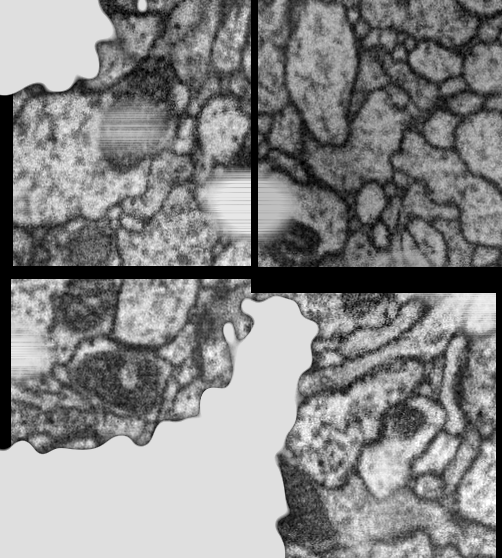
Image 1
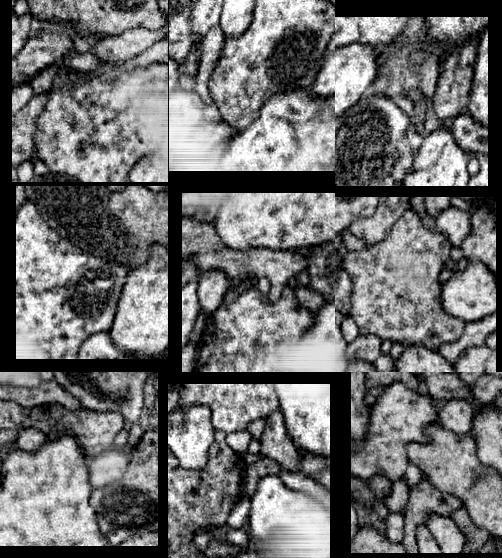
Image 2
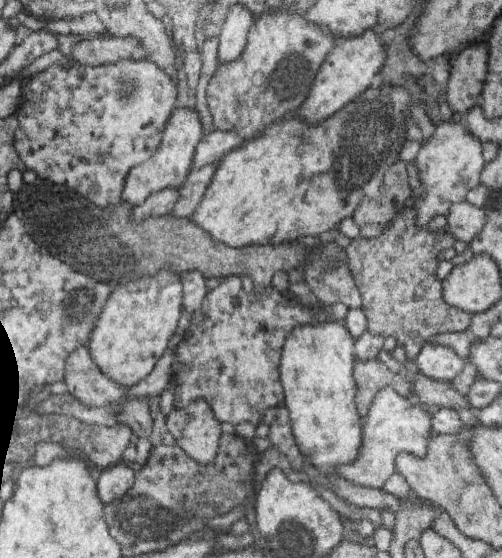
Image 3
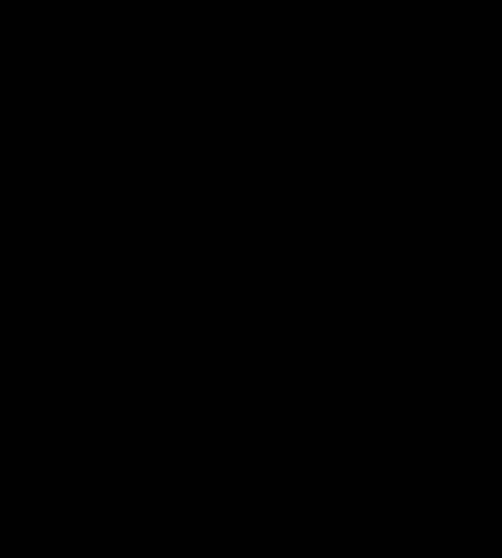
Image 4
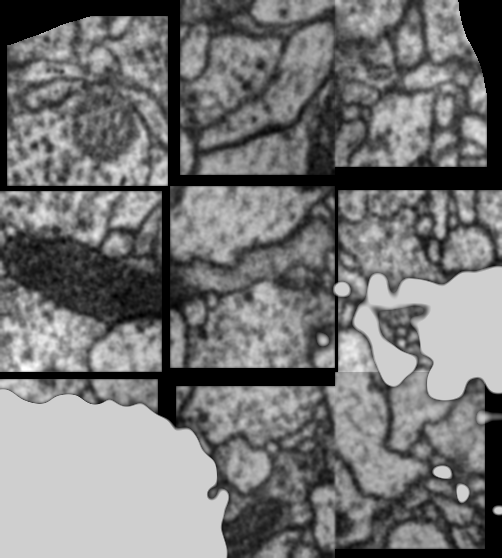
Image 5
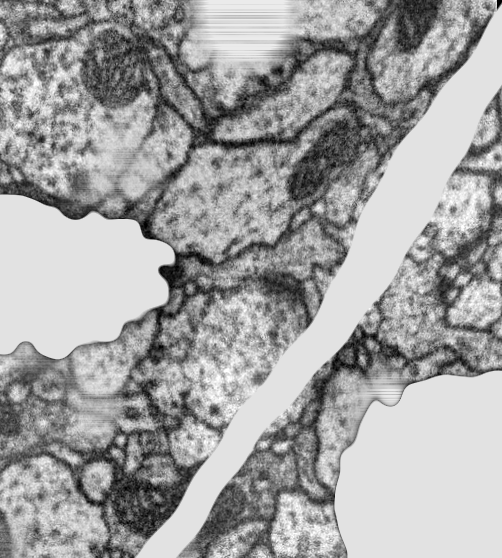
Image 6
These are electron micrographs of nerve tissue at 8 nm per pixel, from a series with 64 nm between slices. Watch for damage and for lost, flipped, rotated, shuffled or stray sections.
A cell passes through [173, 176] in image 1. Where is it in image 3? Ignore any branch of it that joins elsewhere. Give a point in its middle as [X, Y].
[374, 217]

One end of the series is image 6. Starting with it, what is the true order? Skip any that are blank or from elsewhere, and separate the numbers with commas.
6, 5, 3, 2, 1

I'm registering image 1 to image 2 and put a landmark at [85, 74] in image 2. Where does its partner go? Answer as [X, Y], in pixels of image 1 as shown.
[318, 371]

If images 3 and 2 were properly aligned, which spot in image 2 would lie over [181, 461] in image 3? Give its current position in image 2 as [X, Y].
[176, 472]

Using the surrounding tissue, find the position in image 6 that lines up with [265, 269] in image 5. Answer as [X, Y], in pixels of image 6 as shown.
[250, 266]

